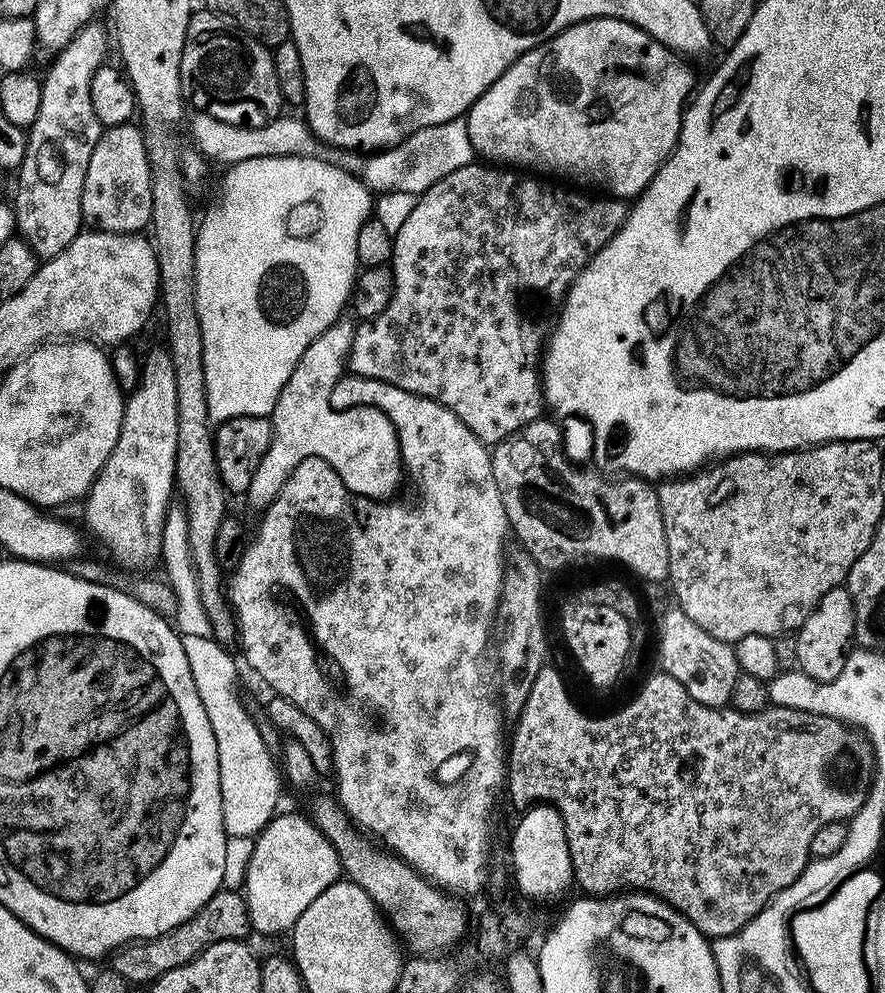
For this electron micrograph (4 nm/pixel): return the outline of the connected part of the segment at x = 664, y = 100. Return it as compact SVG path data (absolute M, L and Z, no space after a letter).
M599 16L593 20L578 22L574 26L562 29L545 44L539 44L537 48L523 52L505 70L502 78L498 78L498 82L488 87L486 94L482 94L474 101L466 113L472 151L485 161L499 162L512 170L527 170L529 173L543 174L548 178L559 178L561 181L571 182L573 185L583 186L588 190L599 190L618 200L631 201L647 190L648 183L656 177L658 170L667 162L670 154L676 149L676 143L680 141L680 117L683 116L685 107L694 92L692 68L688 64L691 63L685 57L662 46L653 36L625 20Z

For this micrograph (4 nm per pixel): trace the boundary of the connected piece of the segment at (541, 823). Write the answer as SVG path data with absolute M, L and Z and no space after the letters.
M534 804L521 816L524 817L512 832L512 868L516 871L516 884L521 894L532 900L552 900L574 884L564 823L553 804Z

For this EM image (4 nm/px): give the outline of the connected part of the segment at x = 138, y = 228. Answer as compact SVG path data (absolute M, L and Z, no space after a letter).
M129 122L122 126L103 129L98 138L98 146L94 146L94 154L90 154L90 166L86 166L86 182L82 186L82 220L85 225L91 226L93 229L101 232L134 232L140 234L143 233L152 222L152 171L150 170L150 162L146 154L144 133L137 125L136 128L134 125L135 123Z

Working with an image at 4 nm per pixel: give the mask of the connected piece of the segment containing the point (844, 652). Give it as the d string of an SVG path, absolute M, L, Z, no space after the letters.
M847 587L832 588L818 602L818 606L806 618L806 622L795 633L798 646L798 658L796 663L799 671L806 673L810 678L818 682L830 682L842 674L846 666L850 649L853 647L856 634L856 615L854 614L854 602L850 598Z

